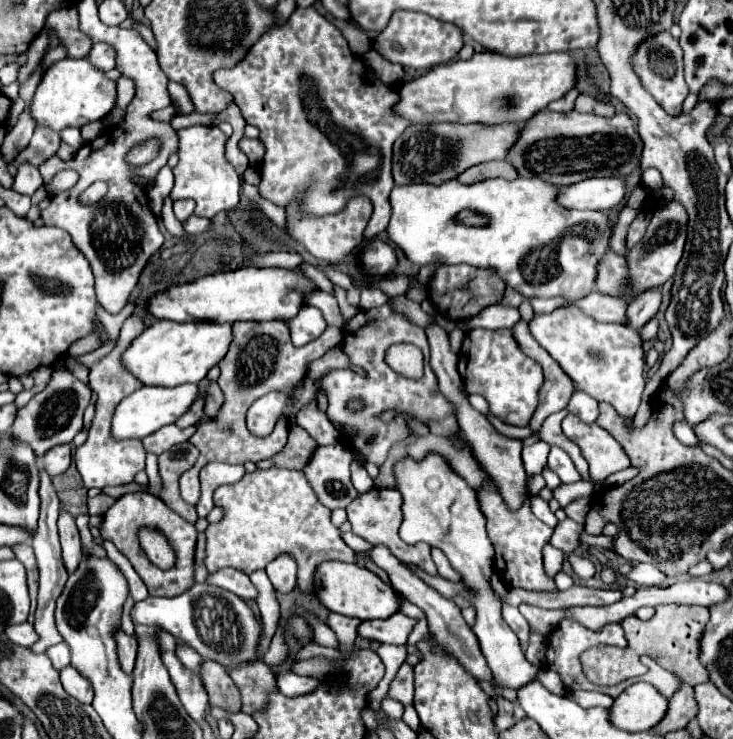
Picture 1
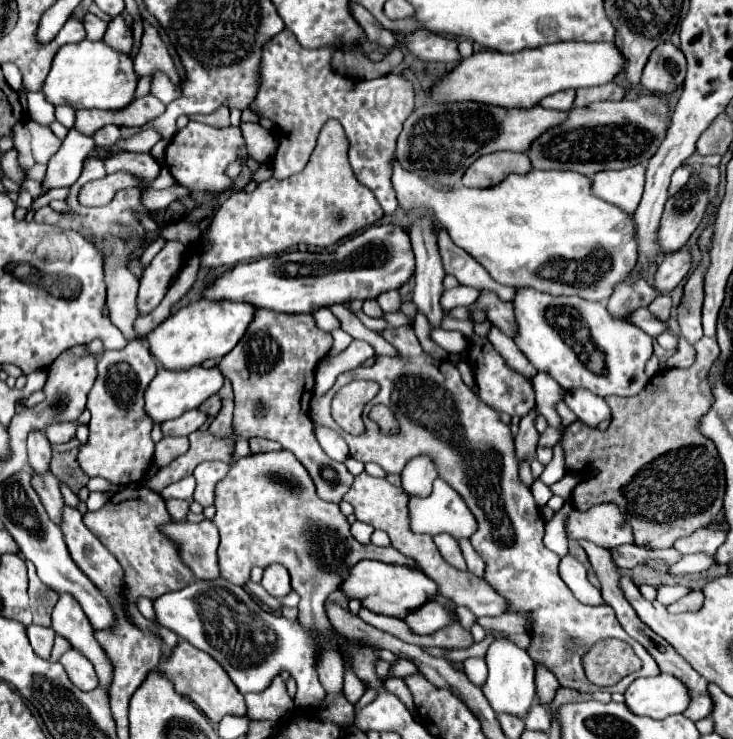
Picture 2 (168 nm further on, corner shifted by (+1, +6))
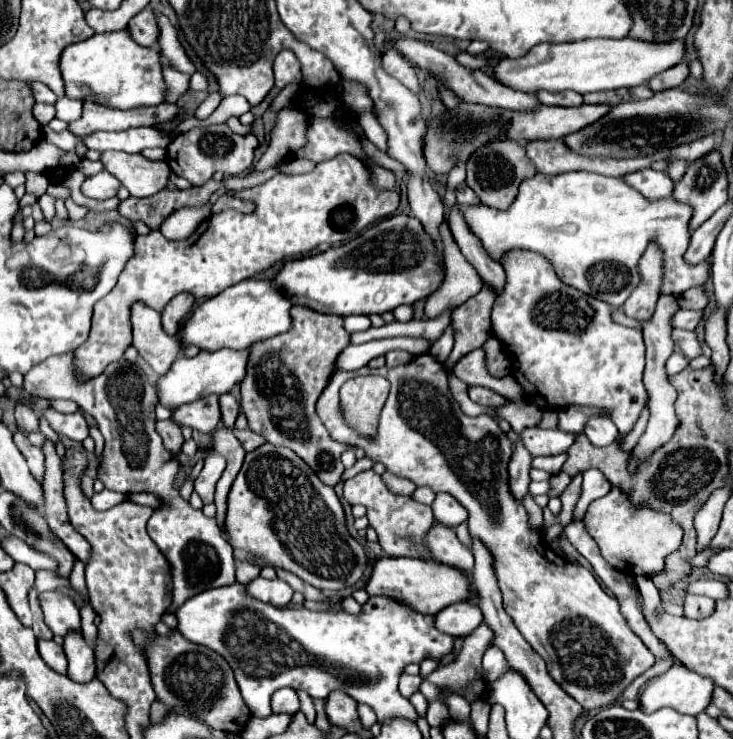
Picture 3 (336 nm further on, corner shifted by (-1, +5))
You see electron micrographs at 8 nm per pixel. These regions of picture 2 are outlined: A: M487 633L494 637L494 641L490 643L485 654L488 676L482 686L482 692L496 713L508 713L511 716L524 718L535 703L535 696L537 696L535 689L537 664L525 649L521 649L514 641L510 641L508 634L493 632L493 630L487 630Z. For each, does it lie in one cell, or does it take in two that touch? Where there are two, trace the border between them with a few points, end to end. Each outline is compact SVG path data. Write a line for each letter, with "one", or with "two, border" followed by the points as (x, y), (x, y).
A: one

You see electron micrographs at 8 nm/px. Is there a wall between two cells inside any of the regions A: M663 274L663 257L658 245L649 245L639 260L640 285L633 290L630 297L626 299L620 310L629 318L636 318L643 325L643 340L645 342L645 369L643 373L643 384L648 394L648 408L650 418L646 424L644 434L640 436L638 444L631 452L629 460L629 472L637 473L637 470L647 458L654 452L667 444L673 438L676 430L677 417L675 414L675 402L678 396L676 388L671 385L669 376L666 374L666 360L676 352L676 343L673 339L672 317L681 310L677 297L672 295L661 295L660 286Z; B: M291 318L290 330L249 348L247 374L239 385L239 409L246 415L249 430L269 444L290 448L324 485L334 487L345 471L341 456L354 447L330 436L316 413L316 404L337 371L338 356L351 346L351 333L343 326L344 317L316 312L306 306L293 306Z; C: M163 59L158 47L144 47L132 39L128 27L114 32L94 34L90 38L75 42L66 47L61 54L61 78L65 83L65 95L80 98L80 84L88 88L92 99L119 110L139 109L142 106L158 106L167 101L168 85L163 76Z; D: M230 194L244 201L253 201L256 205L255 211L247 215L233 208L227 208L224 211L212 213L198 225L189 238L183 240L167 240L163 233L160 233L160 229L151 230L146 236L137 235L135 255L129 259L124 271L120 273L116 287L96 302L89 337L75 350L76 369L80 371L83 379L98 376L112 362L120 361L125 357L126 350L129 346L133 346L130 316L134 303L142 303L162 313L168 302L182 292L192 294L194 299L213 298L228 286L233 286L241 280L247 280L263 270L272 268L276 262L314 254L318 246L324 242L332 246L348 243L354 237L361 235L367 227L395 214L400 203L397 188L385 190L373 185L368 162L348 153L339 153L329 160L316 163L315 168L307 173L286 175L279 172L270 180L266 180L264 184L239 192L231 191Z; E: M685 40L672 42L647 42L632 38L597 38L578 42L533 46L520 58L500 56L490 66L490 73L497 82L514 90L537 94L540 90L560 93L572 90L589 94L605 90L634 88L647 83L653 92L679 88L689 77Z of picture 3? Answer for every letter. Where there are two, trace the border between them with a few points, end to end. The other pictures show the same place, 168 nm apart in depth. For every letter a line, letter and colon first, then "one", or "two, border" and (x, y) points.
A: two, border (660, 294), (656, 300), (651, 318), (641, 321)
B: one
C: one
D: one
E: two, border (685, 60), (675, 65), (672, 64), (646, 82)

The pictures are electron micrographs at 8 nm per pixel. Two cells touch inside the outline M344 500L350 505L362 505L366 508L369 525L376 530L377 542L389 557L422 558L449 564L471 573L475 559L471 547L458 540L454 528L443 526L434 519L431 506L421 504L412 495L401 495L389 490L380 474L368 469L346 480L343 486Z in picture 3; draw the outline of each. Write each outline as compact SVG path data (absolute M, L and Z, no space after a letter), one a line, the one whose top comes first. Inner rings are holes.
M368 469L346 480L343 486L344 500L350 505L362 505L366 508L369 525L376 530L377 542L389 557L422 558L433 560L425 548L425 535L436 523L431 506L421 504L412 495L401 495L389 490L380 474Z
M434 523L424 538L425 548L435 562L449 564L471 573L475 566L475 559L471 547L458 540L454 528Z

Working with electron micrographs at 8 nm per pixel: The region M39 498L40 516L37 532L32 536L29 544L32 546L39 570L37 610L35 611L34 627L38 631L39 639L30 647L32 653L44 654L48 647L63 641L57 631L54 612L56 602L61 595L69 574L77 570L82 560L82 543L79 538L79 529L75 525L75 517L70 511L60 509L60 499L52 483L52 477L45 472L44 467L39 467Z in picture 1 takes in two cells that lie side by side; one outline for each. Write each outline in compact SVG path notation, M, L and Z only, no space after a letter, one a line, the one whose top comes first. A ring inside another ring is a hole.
M42 465L39 467L39 478L40 516L37 532L31 537L32 540L29 542L33 548L39 570L37 610L35 611L34 621L34 627L35 630L38 631L39 639L35 642L34 646L30 647L30 650L32 653L44 654L48 647L57 645L63 641L61 634L57 631L54 612L57 599L69 580L69 573L62 559L60 537L57 527L60 499L52 483L52 477L45 472Z
M66 509L59 510L57 520L58 534L60 537L60 546L62 550L62 559L65 568L69 574L77 570L79 562L82 560L82 543L79 538L79 529L75 525L75 517Z

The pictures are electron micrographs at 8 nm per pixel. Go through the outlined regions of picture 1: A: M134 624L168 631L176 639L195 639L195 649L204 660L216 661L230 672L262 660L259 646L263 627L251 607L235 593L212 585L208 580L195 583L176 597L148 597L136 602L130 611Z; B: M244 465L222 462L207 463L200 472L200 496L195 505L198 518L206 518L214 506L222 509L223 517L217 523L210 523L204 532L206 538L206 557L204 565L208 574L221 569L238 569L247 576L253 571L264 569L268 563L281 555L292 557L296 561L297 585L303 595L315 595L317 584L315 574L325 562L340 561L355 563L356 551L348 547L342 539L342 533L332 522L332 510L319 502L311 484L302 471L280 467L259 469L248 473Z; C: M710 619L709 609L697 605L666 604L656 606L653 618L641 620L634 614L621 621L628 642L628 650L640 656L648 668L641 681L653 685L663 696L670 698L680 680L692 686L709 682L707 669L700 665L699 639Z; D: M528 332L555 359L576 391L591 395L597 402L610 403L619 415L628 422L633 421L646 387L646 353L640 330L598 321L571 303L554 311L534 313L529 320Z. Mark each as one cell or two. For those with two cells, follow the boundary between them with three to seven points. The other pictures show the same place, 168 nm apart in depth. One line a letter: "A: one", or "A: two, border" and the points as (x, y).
A: one
B: two, border (245, 471), (234, 482), (221, 484), (215, 489), (212, 495), (214, 505)
C: two, border (639, 655), (646, 654), (653, 657), (680, 679)
D: one

